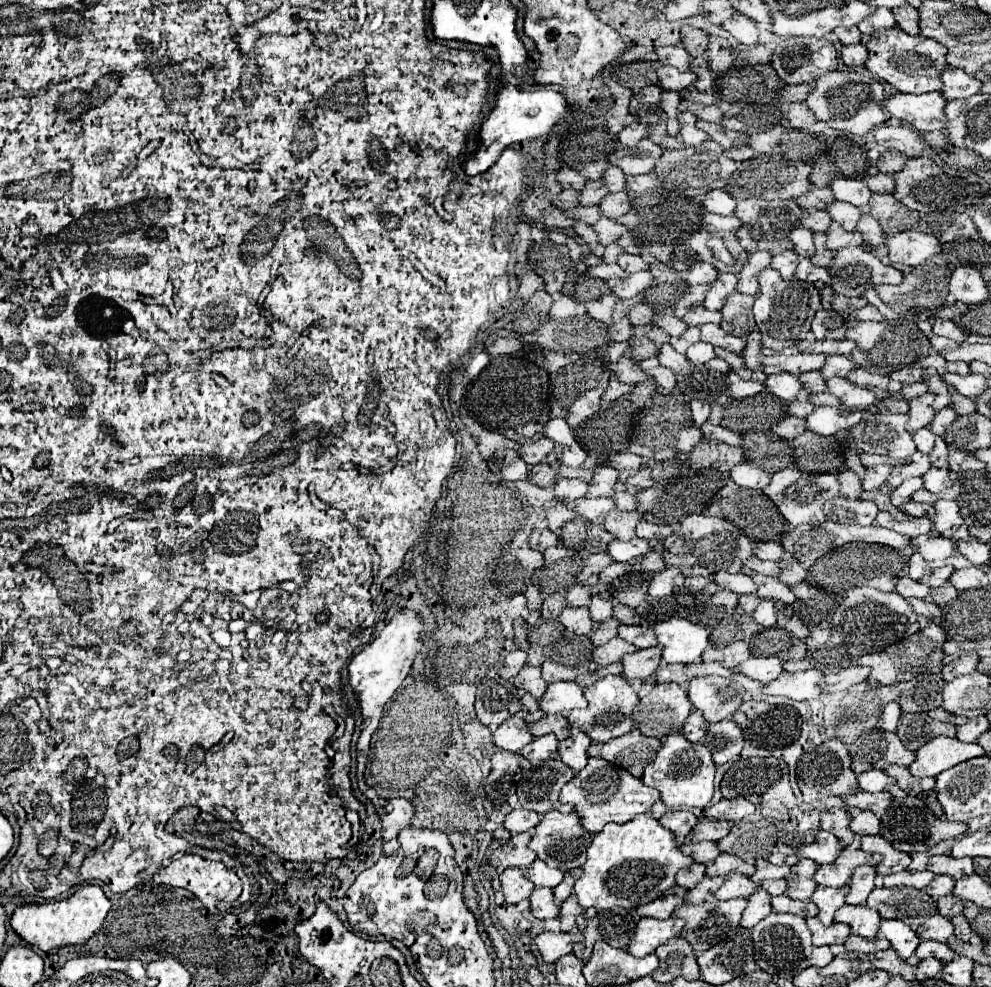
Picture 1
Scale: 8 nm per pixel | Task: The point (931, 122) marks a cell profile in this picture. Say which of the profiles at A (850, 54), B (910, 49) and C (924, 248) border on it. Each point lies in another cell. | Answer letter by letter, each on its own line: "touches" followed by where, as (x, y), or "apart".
A: apart
B: touches (918, 93)
C: apart

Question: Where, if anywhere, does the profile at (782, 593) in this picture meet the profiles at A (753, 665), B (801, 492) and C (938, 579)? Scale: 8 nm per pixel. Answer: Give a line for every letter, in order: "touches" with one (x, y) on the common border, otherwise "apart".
A: apart
B: apart
C: apart

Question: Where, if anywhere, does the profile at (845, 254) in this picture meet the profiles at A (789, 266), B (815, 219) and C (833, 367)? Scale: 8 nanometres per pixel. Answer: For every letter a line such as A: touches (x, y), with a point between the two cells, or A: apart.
A: apart
B: apart
C: apart

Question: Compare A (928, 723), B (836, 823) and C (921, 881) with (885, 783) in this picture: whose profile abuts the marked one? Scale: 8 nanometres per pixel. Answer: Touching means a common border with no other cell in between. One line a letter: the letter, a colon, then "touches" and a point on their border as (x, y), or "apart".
A: apart
B: apart
C: apart

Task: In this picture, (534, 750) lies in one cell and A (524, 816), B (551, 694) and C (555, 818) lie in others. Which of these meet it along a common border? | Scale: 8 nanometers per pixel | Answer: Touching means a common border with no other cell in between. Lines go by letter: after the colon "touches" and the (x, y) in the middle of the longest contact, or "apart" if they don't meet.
A: apart
B: apart
C: apart

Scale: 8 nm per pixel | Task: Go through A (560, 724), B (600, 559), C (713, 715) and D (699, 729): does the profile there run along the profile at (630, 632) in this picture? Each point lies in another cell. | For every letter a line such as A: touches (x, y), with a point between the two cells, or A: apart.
A: apart
B: apart
C: apart
D: apart

